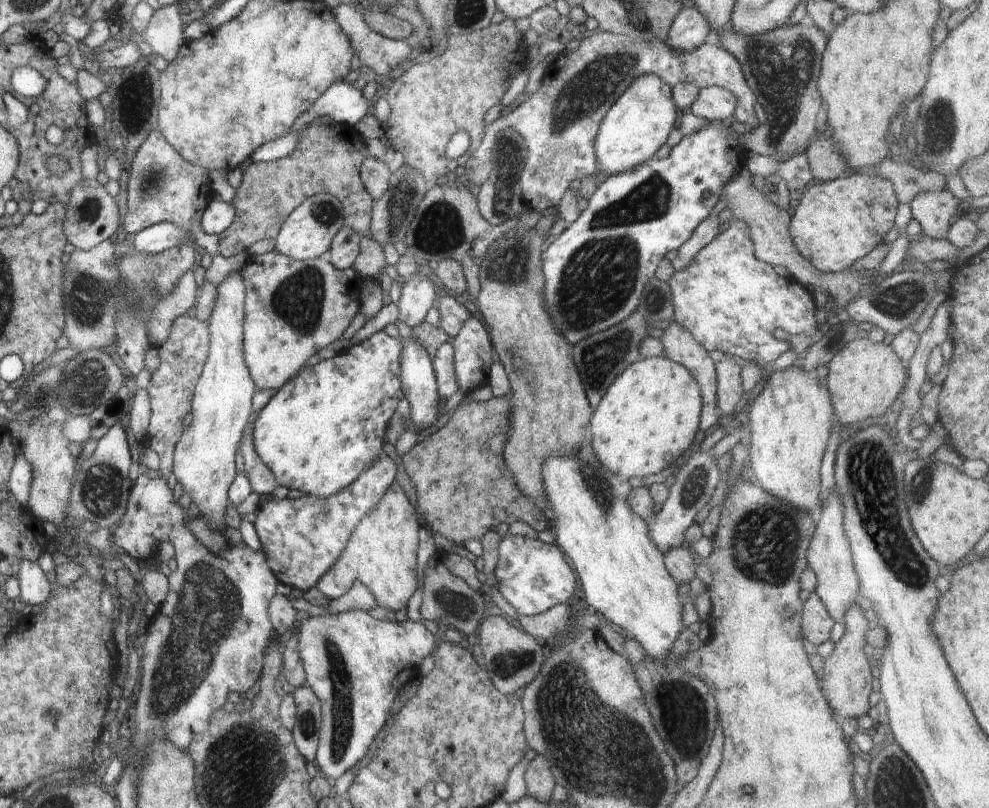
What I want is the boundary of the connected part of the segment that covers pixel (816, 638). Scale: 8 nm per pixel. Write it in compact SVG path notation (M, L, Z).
M812 591L802 608L800 630L802 630L803 640L807 639L815 646L824 644L829 640L830 630L834 624L832 616L826 612L822 600Z

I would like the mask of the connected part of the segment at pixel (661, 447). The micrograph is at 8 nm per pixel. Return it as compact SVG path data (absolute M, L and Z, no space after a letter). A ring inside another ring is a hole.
M663 356L643 357L608 387L589 422L590 446L619 478L642 478L673 464L697 444L703 402L698 381L687 368Z

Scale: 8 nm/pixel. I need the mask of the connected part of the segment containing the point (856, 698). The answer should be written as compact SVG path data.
M858 602L850 606L844 617L845 633L843 637L835 643L831 656L823 660L825 665L824 674L819 680L821 690L826 696L828 704L834 710L834 714L839 721L845 718L858 718L866 715L871 708L869 704L870 694L872 693L872 680L876 674L876 664L867 659L864 653L865 636L871 624L864 616L864 610L858 606Z

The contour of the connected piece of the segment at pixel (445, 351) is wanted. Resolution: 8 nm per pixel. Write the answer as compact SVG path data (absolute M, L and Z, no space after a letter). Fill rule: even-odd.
M446 342L439 346L436 350L436 356L431 359L431 362L434 374L436 374L438 396L445 403L452 394L458 391L453 344Z

